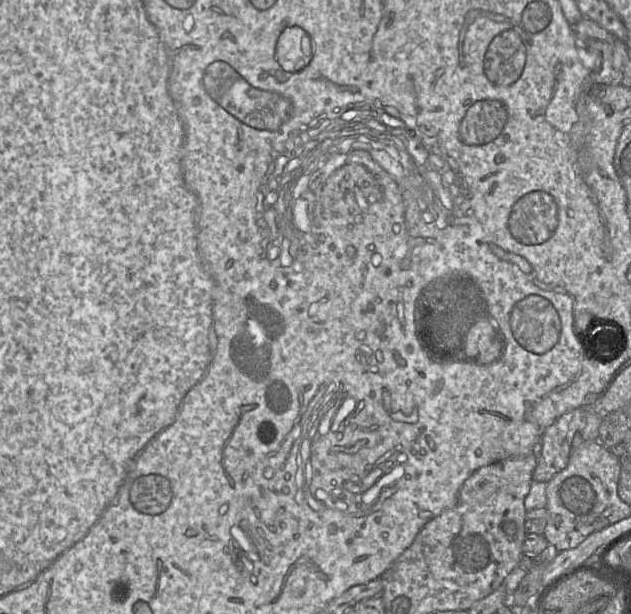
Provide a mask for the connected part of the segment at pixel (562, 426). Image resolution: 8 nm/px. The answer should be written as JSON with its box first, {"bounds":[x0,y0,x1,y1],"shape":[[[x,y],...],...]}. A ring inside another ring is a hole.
{"bounds":[532,408,585,483],"shape":[[[577,408],[561,415],[545,430],[532,476],[534,481],[547,483],[567,466],[573,437],[585,422],[585,409]]]}

